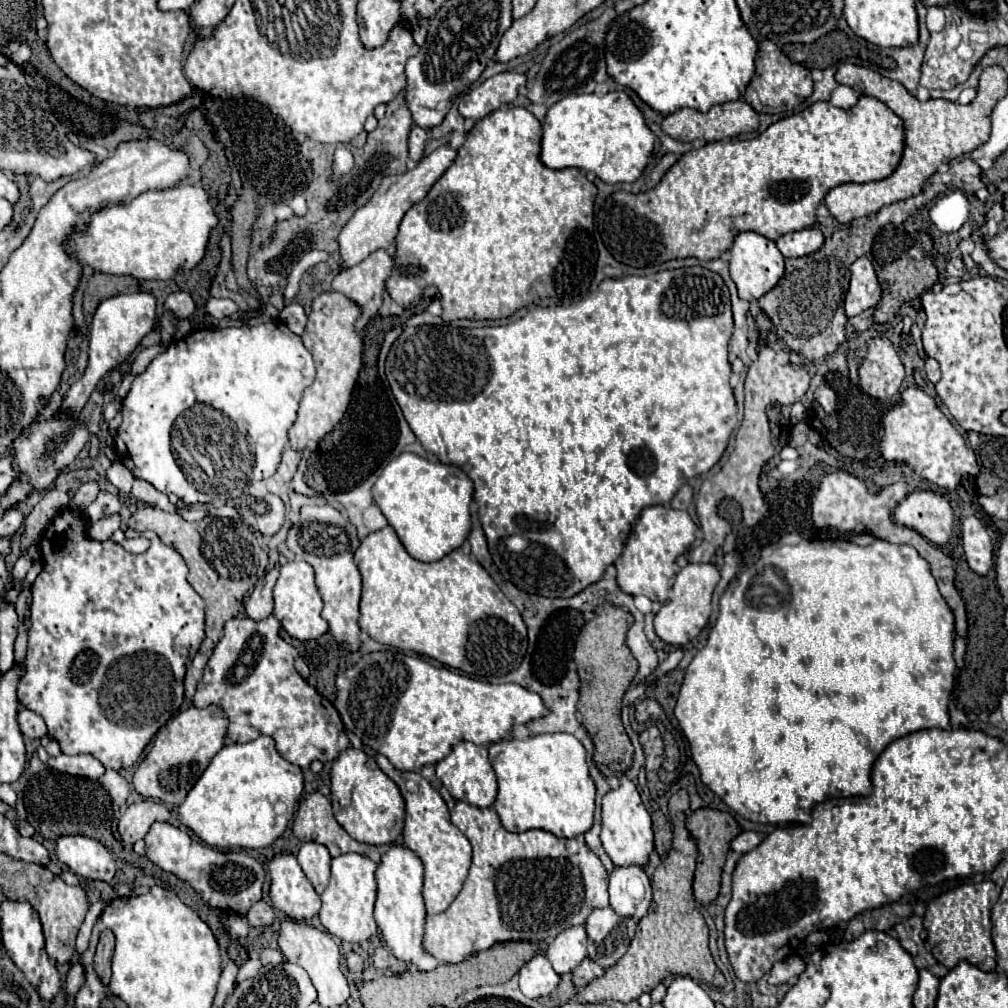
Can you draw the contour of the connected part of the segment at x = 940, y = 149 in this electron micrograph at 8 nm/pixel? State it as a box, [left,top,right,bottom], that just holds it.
[825,62,1007,224]

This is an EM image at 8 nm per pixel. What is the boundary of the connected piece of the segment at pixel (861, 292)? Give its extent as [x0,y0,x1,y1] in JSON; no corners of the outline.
[843,256,881,318]

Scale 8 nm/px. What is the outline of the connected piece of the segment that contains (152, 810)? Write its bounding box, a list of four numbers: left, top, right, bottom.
[117,800,169,844]

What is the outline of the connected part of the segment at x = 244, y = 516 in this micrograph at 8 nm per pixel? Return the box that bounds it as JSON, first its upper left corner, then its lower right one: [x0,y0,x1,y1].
[239,494,285,536]

